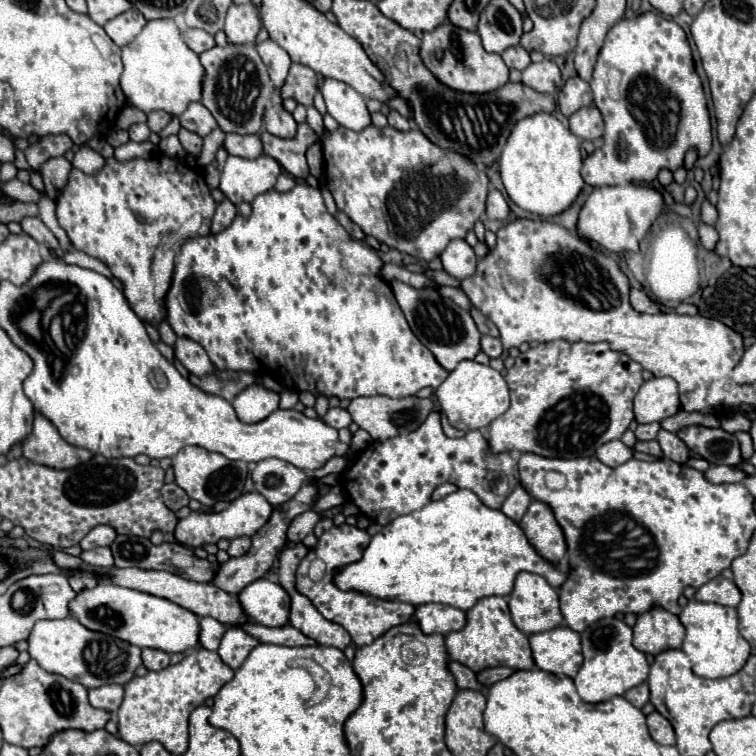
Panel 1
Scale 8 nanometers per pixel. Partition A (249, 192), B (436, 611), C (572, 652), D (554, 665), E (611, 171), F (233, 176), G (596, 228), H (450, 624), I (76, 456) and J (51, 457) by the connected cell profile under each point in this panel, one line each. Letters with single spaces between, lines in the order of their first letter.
A F
B H
C D
E
G
I J

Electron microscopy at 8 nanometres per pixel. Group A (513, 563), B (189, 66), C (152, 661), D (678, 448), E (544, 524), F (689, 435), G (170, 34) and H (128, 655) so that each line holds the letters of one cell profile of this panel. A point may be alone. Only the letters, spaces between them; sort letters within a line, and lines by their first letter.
A
B G
C
D
E
F
H

